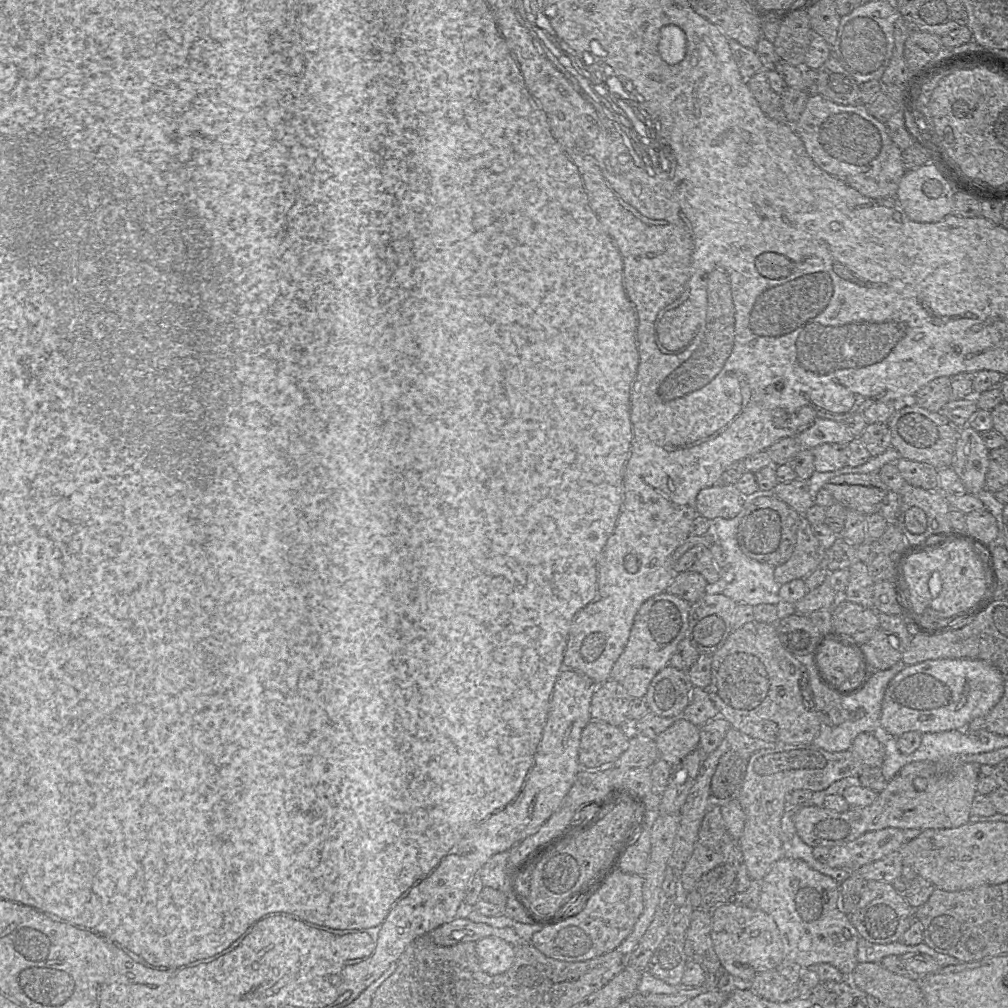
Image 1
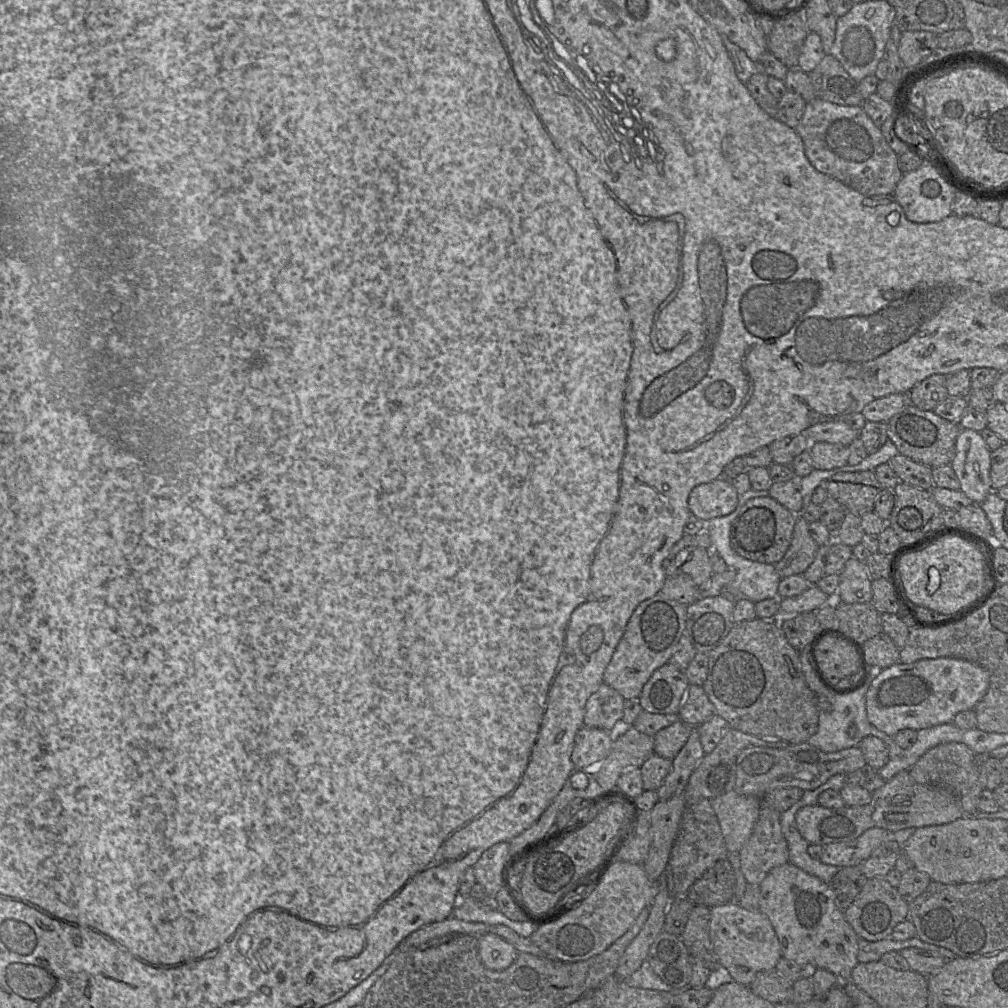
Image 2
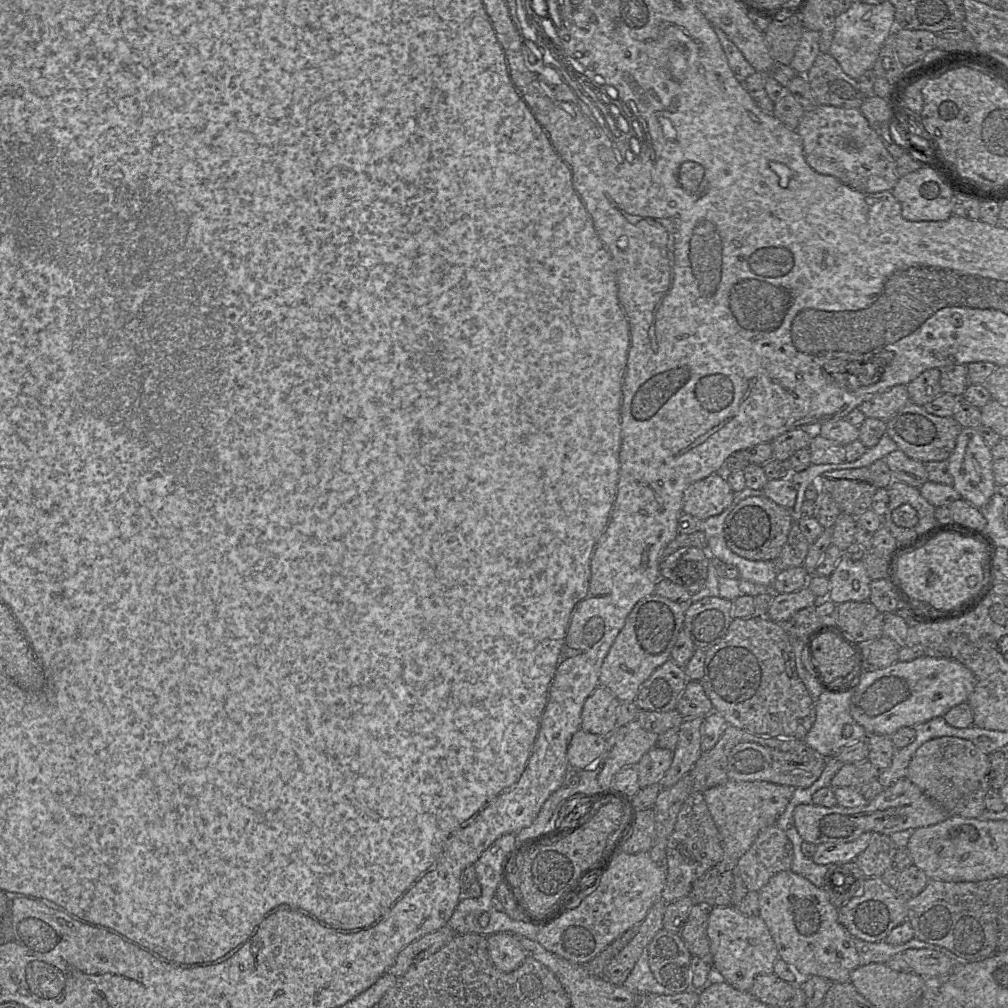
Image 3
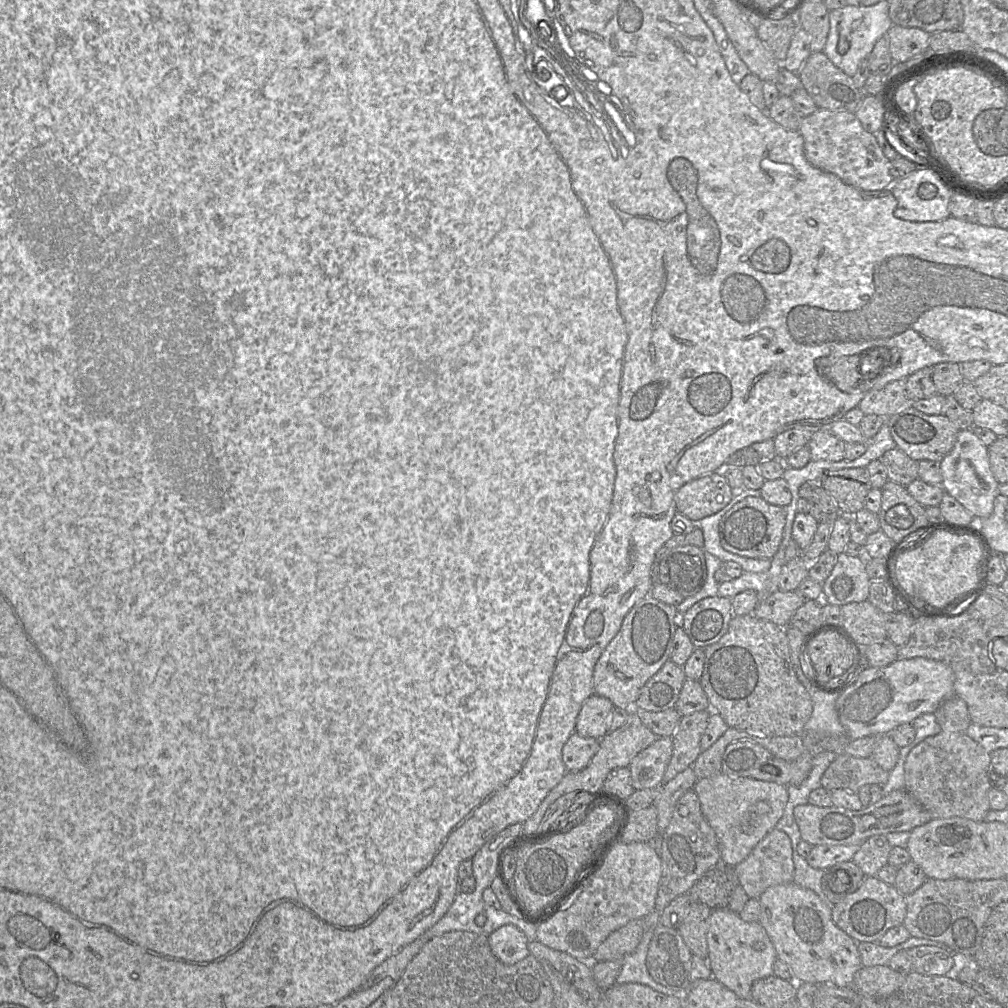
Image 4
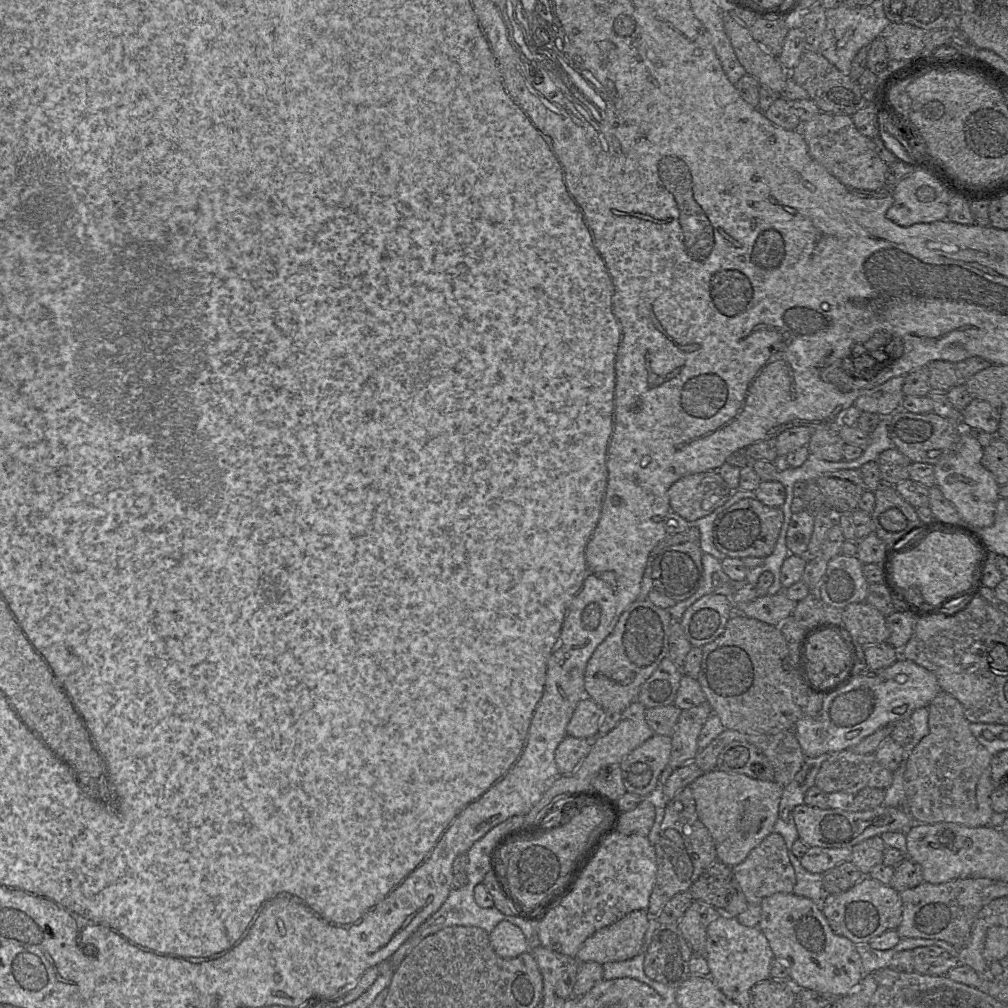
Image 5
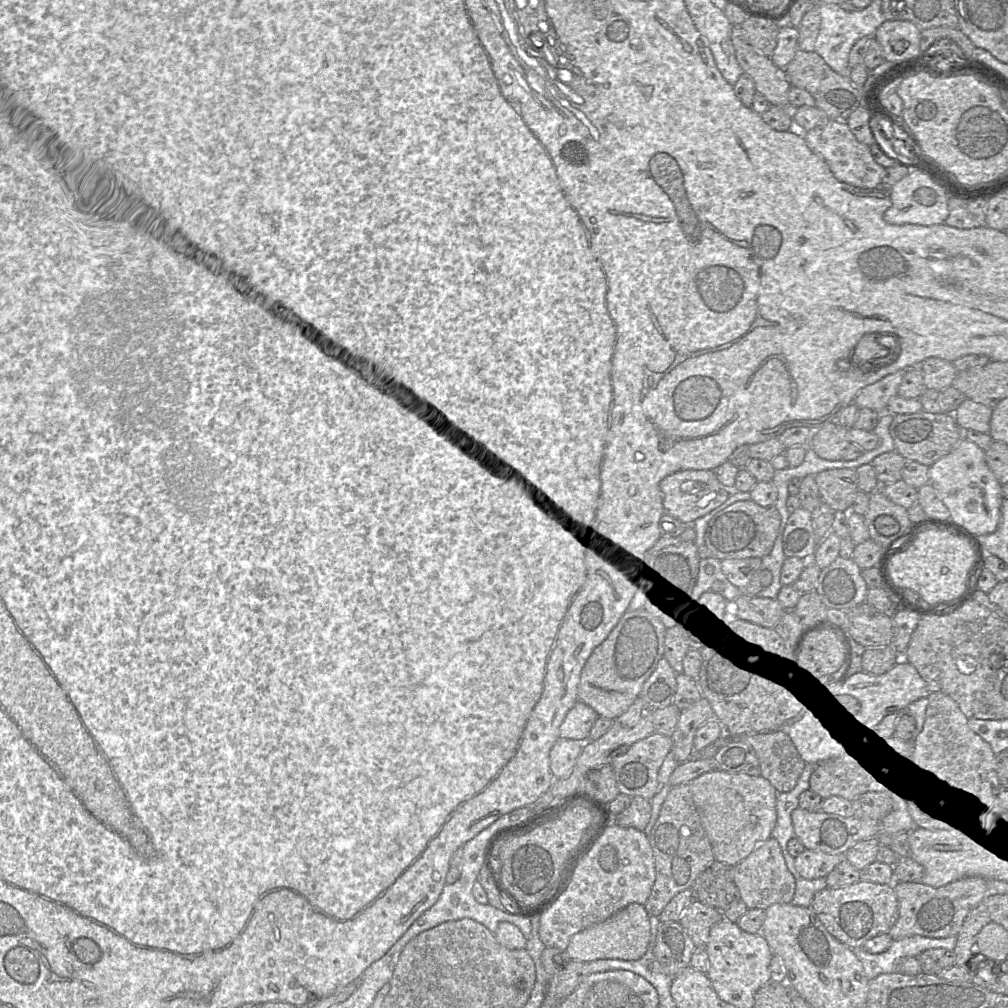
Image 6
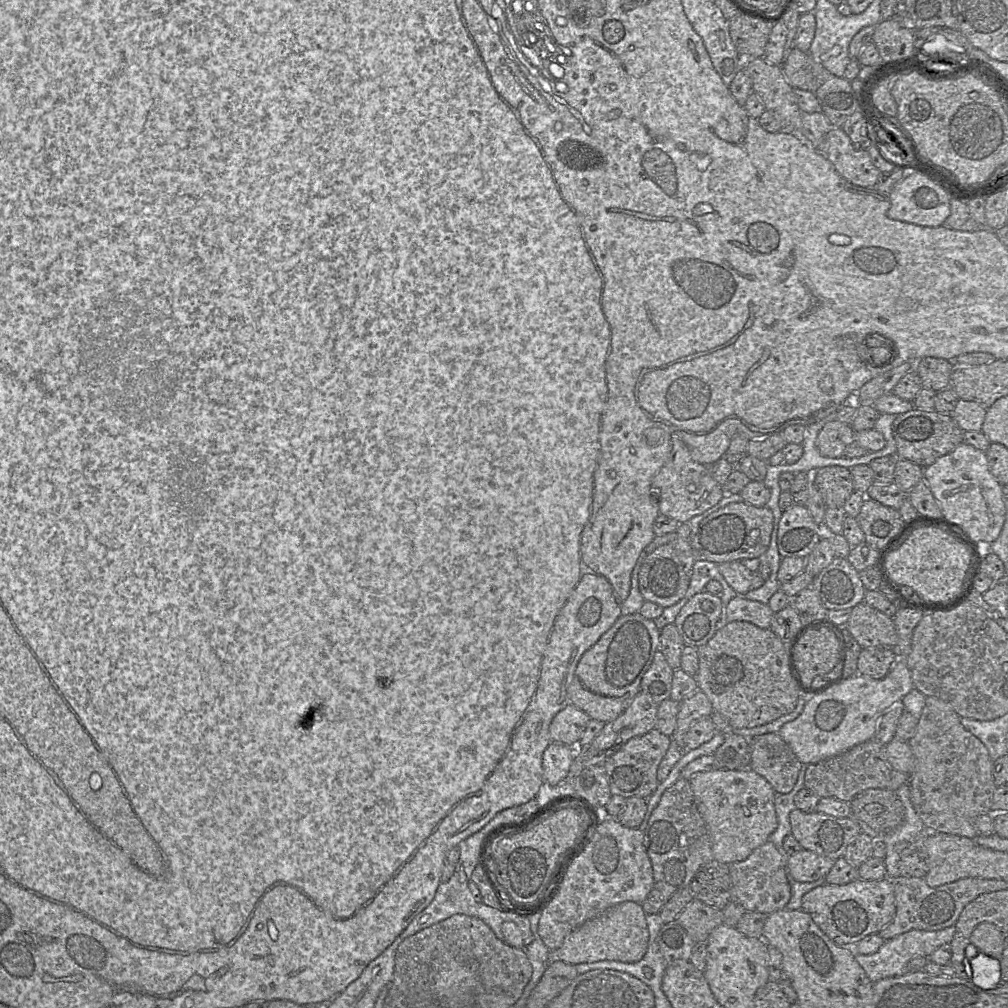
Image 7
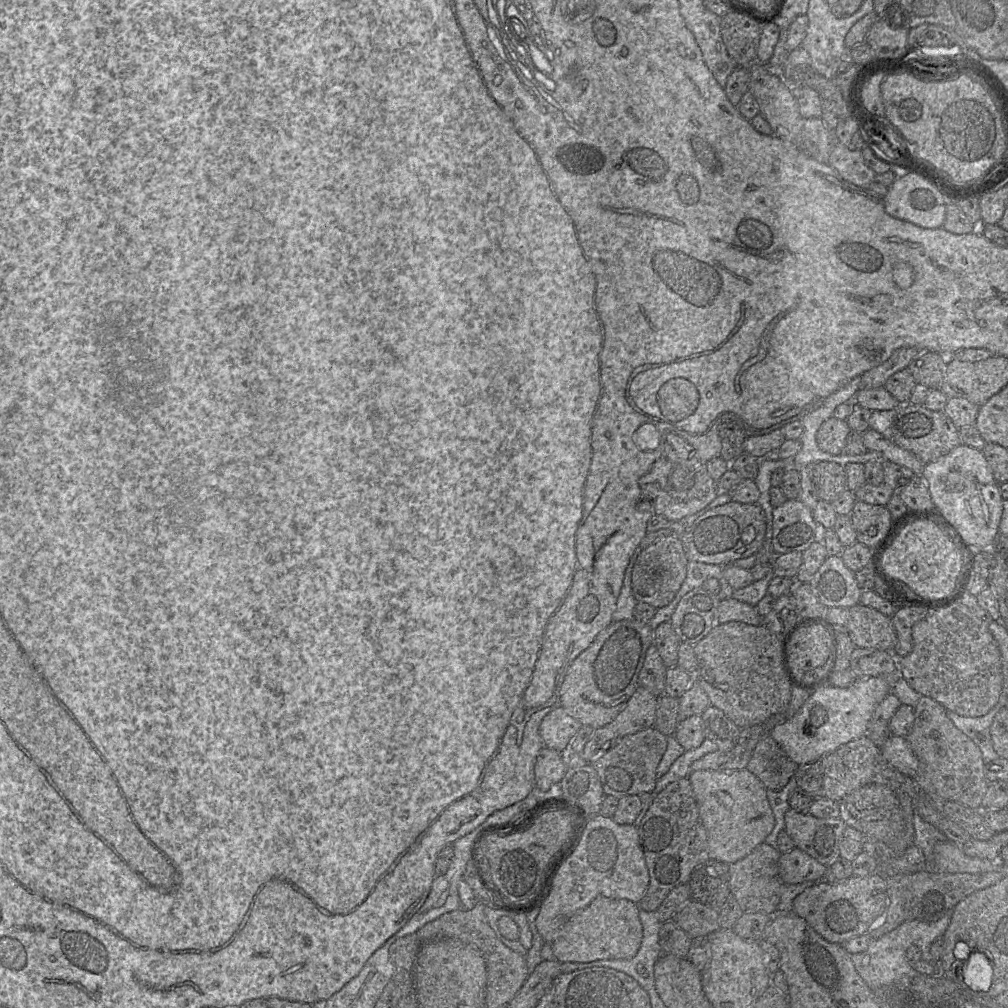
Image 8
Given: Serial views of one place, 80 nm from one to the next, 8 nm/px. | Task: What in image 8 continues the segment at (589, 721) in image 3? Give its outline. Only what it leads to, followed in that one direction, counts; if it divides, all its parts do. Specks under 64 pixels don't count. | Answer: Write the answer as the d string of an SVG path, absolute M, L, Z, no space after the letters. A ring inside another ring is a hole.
M561 707L550 711L541 721L539 734L544 746L560 753L567 752L567 745L582 724Z

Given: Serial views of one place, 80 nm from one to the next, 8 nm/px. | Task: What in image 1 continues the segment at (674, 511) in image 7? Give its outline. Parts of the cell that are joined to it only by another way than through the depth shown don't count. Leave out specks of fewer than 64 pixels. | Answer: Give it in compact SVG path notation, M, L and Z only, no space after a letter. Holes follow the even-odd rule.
M718 483L700 490L696 498L697 511L709 520L734 518L743 509L744 497L735 485Z

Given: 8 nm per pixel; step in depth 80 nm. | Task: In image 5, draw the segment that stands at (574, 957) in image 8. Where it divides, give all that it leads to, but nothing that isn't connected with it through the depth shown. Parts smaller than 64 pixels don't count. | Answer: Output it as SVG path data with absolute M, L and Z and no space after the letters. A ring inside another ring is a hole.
M635 910L619 921L598 930L587 938L576 958L582 962L625 961L638 955L648 928L649 915L645 910Z

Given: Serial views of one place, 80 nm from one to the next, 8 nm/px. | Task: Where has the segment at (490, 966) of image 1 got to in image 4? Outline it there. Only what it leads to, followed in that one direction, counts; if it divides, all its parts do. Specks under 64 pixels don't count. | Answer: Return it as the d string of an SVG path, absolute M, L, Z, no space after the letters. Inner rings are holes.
M507 924L488 936L495 957L505 965L513 965L529 955L528 939L516 926Z

